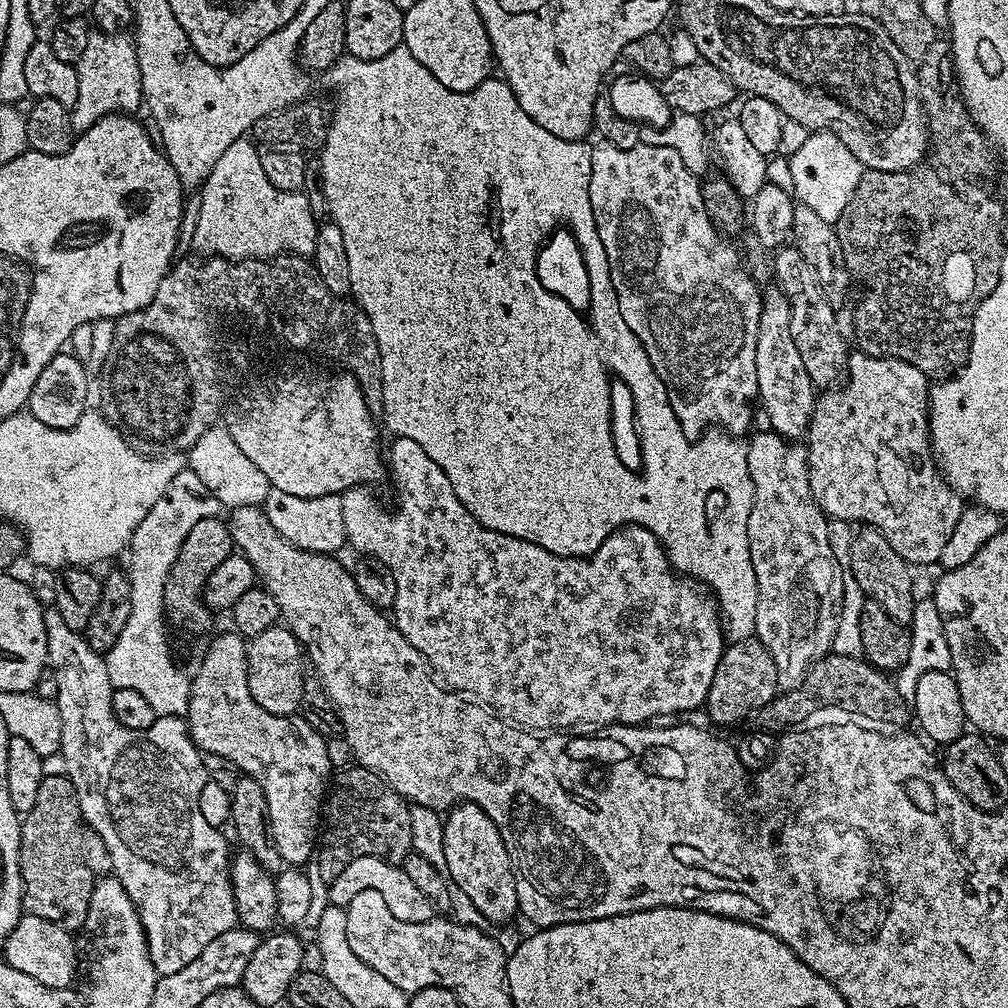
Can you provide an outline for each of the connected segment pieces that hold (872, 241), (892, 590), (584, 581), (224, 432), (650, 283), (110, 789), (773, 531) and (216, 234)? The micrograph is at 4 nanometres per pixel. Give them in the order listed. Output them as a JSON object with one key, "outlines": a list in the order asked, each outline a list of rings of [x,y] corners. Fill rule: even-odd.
{"outlines":[[[[968,112],[964,115],[964,140],[956,142],[956,166],[958,166],[956,174],[930,174],[930,170],[926,170],[923,162],[917,164],[915,168],[908,169],[907,172],[865,171],[864,177],[858,182],[858,186],[850,198],[850,202],[846,202],[846,210],[842,210],[842,214],[836,219],[834,225],[840,243],[843,267],[847,271],[849,268],[856,275],[856,280],[860,283],[861,288],[860,301],[856,304],[856,317],[852,320],[853,326],[856,327],[855,347],[859,351],[865,352],[868,356],[885,356],[895,360],[905,360],[910,362],[910,366],[918,366],[918,370],[922,370],[929,378],[951,377],[969,359],[972,317],[976,314],[976,307],[991,294],[994,286],[998,286],[1000,281],[996,274],[997,247],[994,242],[990,248],[988,246],[980,248],[980,234],[978,234],[978,228],[974,228],[978,224],[974,222],[974,218],[954,218],[954,216],[956,216],[956,200],[958,200],[960,186],[964,190],[966,180],[970,176],[974,176],[976,171],[984,169],[984,154],[989,147],[981,128],[976,125],[972,120],[972,115]]],[[[861,527],[860,532],[851,537],[850,547],[846,553],[847,567],[850,569],[851,579],[855,580],[857,589],[867,599],[873,600],[889,615],[894,622],[908,626],[912,622],[912,572],[908,561],[898,554],[890,542],[876,528]]],[[[398,436],[398,437],[395,437],[395,439],[393,439],[393,440],[392,440],[392,441],[391,441],[391,442],[392,442],[392,443],[393,443],[393,444],[392,444],[392,445],[390,445],[390,446],[389,446],[389,448],[388,448],[388,445],[387,445],[387,448],[386,448],[386,468],[387,468],[387,471],[388,471],[388,472],[389,472],[389,473],[390,473],[390,480],[391,480],[391,476],[392,476],[392,484],[393,484],[393,486],[394,486],[394,487],[396,487],[396,509],[394,509],[394,510],[393,510],[393,512],[387,512],[387,510],[386,510],[386,509],[384,509],[384,508],[383,508],[383,506],[382,506],[382,505],[380,505],[380,504],[379,504],[379,502],[378,502],[378,501],[376,501],[376,500],[375,500],[375,498],[374,498],[374,497],[372,497],[372,496],[371,496],[371,494],[370,494],[370,493],[368,493],[368,492],[371,492],[371,491],[369,491],[369,489],[368,489],[368,488],[367,488],[367,487],[364,487],[364,486],[357,486],[357,487],[354,487],[354,488],[348,488],[348,489],[346,489],[346,490],[345,490],[345,492],[342,492],[342,493],[340,493],[340,495],[339,495],[339,498],[340,498],[340,501],[341,501],[341,502],[342,502],[342,522],[346,522],[346,541],[347,541],[347,543],[348,543],[348,544],[349,544],[349,545],[351,545],[351,544],[353,544],[353,546],[354,546],[354,547],[356,547],[356,548],[357,548],[357,550],[358,550],[358,551],[357,551],[357,553],[360,553],[360,554],[363,554],[363,555],[365,555],[365,556],[373,556],[373,557],[374,557],[374,558],[378,558],[378,559],[379,559],[379,560],[381,560],[381,562],[382,562],[382,563],[384,563],[384,564],[385,564],[385,566],[386,566],[386,567],[388,567],[388,569],[389,569],[389,570],[390,570],[390,574],[392,574],[392,575],[393,575],[393,576],[394,576],[394,586],[395,586],[395,587],[396,587],[396,597],[395,597],[395,598],[394,598],[394,602],[393,602],[393,603],[392,603],[392,607],[391,607],[391,611],[392,611],[392,612],[393,612],[393,613],[395,613],[395,612],[396,612],[396,616],[395,616],[395,615],[394,615],[394,626],[395,626],[395,628],[397,628],[397,629],[398,629],[398,630],[399,630],[399,631],[400,631],[400,633],[401,633],[401,634],[402,634],[402,635],[403,635],[403,636],[404,636],[404,637],[405,637],[405,638],[406,638],[406,642],[410,642],[410,646],[414,646],[414,650],[418,650],[418,651],[419,651],[419,652],[420,652],[420,653],[422,653],[422,655],[424,655],[424,659],[425,659],[425,661],[426,661],[426,663],[427,663],[427,665],[428,665],[428,667],[429,667],[429,669],[431,669],[431,671],[432,671],[432,672],[433,672],[433,673],[435,673],[435,675],[436,675],[436,676],[437,676],[437,677],[439,677],[439,679],[440,679],[440,680],[441,680],[441,681],[443,681],[443,683],[444,683],[444,684],[445,684],[445,685],[447,685],[447,687],[448,687],[448,688],[449,688],[449,689],[452,689],[452,690],[455,690],[455,691],[457,691],[457,692],[459,692],[459,693],[461,693],[461,694],[463,694],[463,695],[464,695],[464,696],[465,696],[465,697],[468,697],[468,698],[471,698],[471,699],[472,699],[472,700],[473,700],[473,701],[476,701],[476,702],[479,702],[479,703],[480,703],[480,704],[481,704],[481,705],[483,705],[483,707],[485,707],[485,708],[487,708],[487,709],[489,709],[489,710],[491,710],[491,711],[492,711],[492,712],[493,712],[493,713],[495,713],[495,715],[496,715],[496,716],[497,716],[497,717],[499,717],[499,719],[501,719],[501,720],[503,720],[503,721],[505,721],[505,722],[507,722],[507,723],[509,723],[509,724],[511,724],[511,725],[513,725],[513,726],[515,726],[515,727],[517,727],[517,728],[519,728],[519,729],[521,729],[521,730],[572,730],[572,729],[575,729],[575,728],[572,728],[572,727],[574,727],[574,726],[575,726],[575,724],[601,724],[601,726],[607,726],[607,725],[609,725],[609,724],[634,724],[634,725],[637,725],[637,726],[640,726],[640,725],[643,725],[643,724],[644,724],[644,723],[645,723],[645,722],[652,722],[652,721],[655,721],[655,720],[652,720],[652,719],[654,719],[654,718],[655,718],[655,716],[668,716],[668,715],[670,715],[670,714],[671,714],[671,712],[692,712],[692,711],[694,711],[694,710],[695,710],[695,708],[696,708],[696,707],[698,707],[698,706],[699,706],[699,704],[700,704],[700,707],[701,707],[701,705],[703,705],[703,704],[704,704],[704,703],[705,703],[705,701],[707,701],[707,699],[708,699],[708,691],[709,691],[709,690],[710,690],[710,682],[714,682],[714,670],[718,670],[718,662],[719,662],[719,661],[720,661],[720,659],[721,659],[721,658],[722,658],[722,654],[723,654],[723,653],[724,653],[724,650],[725,650],[725,647],[726,647],[726,633],[725,633],[725,631],[724,631],[724,629],[723,629],[723,627],[722,627],[722,621],[721,621],[721,618],[720,618],[720,613],[719,613],[719,611],[718,611],[718,608],[717,608],[717,605],[716,605],[716,604],[715,604],[715,603],[714,603],[714,600],[713,600],[713,597],[712,597],[712,596],[711,596],[711,595],[709,595],[709,593],[708,593],[708,592],[707,592],[707,591],[705,591],[705,589],[704,589],[704,588],[703,588],[703,587],[701,587],[701,585],[700,585],[700,584],[699,584],[699,583],[696,583],[696,582],[693,582],[693,581],[692,581],[692,580],[691,580],[691,579],[689,579],[689,577],[688,577],[688,576],[687,576],[687,575],[684,575],[684,574],[678,574],[678,573],[677,573],[677,571],[676,571],[676,569],[675,569],[675,568],[673,568],[673,567],[672,567],[672,565],[671,565],[671,564],[669,564],[669,562],[668,562],[668,556],[667,556],[667,555],[666,555],[666,554],[665,554],[665,553],[664,553],[664,547],[662,547],[662,546],[661,546],[661,545],[660,545],[660,540],[659,540],[659,539],[658,539],[658,538],[657,538],[657,536],[656,536],[656,535],[654,535],[654,533],[652,533],[652,532],[651,532],[651,531],[650,531],[650,530],[646,530],[646,529],[645,529],[645,528],[644,528],[644,527],[643,527],[643,526],[641,526],[641,524],[629,524],[629,523],[627,523],[627,524],[625,524],[625,525],[623,525],[623,526],[621,526],[621,527],[619,527],[619,528],[617,528],[617,529],[616,529],[616,531],[615,531],[615,532],[610,532],[610,533],[608,533],[608,537],[607,537],[607,538],[606,538],[606,539],[604,539],[604,541],[602,541],[602,542],[601,542],[601,543],[600,543],[600,545],[599,545],[599,546],[598,546],[598,548],[597,548],[597,549],[596,549],[596,550],[594,550],[594,551],[593,551],[593,552],[592,552],[592,555],[591,555],[591,556],[589,556],[589,557],[587,557],[587,558],[581,558],[581,557],[579,557],[579,556],[555,556],[555,555],[554,555],[554,553],[552,553],[552,551],[551,551],[551,550],[549,550],[549,548],[543,548],[543,547],[542,547],[542,546],[538,546],[538,545],[537,545],[537,544],[535,544],[535,543],[534,543],[534,542],[526,542],[526,541],[525,541],[525,540],[523,540],[523,539],[522,539],[522,538],[514,538],[514,537],[513,537],[513,536],[512,536],[512,535],[510,535],[510,536],[507,536],[507,535],[506,535],[506,534],[502,534],[502,533],[501,533],[501,532],[495,532],[495,531],[494,531],[494,530],[490,530],[490,529],[489,529],[489,528],[487,528],[487,527],[486,527],[486,526],[482,526],[482,525],[481,525],[481,524],[480,524],[480,523],[479,523],[479,522],[478,522],[478,521],[477,521],[477,520],[475,520],[475,518],[473,518],[473,516],[472,516],[472,515],[471,515],[471,514],[470,514],[470,510],[466,510],[466,506],[462,506],[462,502],[461,502],[461,501],[460,501],[460,500],[459,500],[459,498],[458,498],[458,497],[457,497],[457,496],[456,496],[456,495],[455,495],[455,494],[454,494],[454,490],[453,490],[453,489],[452,489],[452,487],[450,487],[450,485],[448,485],[448,479],[447,479],[447,478],[446,478],[446,474],[445,474],[445,473],[444,473],[444,471],[443,471],[443,470],[442,470],[442,466],[438,466],[438,462],[434,462],[434,458],[430,458],[430,457],[429,457],[429,456],[428,456],[428,455],[427,455],[427,454],[425,454],[425,452],[424,452],[424,451],[423,451],[423,450],[422,450],[422,446],[418,446],[418,442],[414,442],[414,438],[406,438],[406,437],[405,437],[405,436]]],[[[215,424],[208,428],[198,442],[189,449],[187,463],[189,469],[198,474],[199,480],[207,491],[228,508],[240,507],[242,505],[261,505],[265,496],[271,488],[271,484],[262,474],[258,466],[242,453],[238,444],[234,442],[231,431],[222,425]]],[[[600,142],[592,148],[592,169],[590,170],[590,206],[594,210],[594,222],[598,226],[598,238],[602,238],[602,250],[606,250],[610,282],[614,286],[614,294],[618,298],[618,310],[622,310],[622,318],[626,318],[626,326],[638,338],[638,342],[646,350],[646,358],[650,358],[650,366],[662,378],[668,391],[668,404],[674,410],[682,430],[689,438],[699,438],[709,430],[723,429],[729,434],[744,434],[752,424],[752,404],[757,403],[758,366],[756,351],[758,350],[758,326],[762,310],[762,288],[752,281],[750,273],[744,269],[740,256],[734,245],[730,244],[719,228],[708,217],[704,205],[704,189],[698,176],[686,168],[677,150],[670,146],[650,146],[638,143],[633,149],[622,150],[610,143]]],[[[55,606],[44,608],[44,625],[48,631],[47,667],[58,678],[58,698],[55,704],[62,720],[59,754],[65,758],[67,777],[78,794],[84,823],[96,831],[106,844],[113,862],[112,872],[122,882],[126,894],[130,894],[144,927],[150,962],[154,962],[157,977],[178,974],[178,970],[194,962],[194,958],[198,958],[198,954],[202,954],[202,950],[210,946],[218,934],[226,934],[226,930],[237,927],[238,924],[232,897],[230,851],[228,852],[228,844],[224,841],[225,833],[210,826],[210,822],[202,818],[202,810],[198,810],[198,798],[210,780],[209,769],[204,769],[205,757],[193,744],[188,734],[188,725],[179,716],[159,717],[146,730],[130,730],[119,724],[116,715],[112,713],[114,689],[108,677],[104,656],[90,650],[83,635],[70,630],[70,626],[62,622],[62,614],[58,614]],[[86,742],[96,746],[114,746],[95,750],[96,752],[122,752],[122,756],[116,760],[116,770],[96,774],[96,780],[90,766],[90,752],[83,753]]],[[[763,430],[751,441],[747,441],[746,447],[748,449],[748,469],[750,470],[750,478],[752,479],[752,485],[754,486],[754,498],[752,499],[752,509],[750,510],[750,518],[748,519],[748,545],[750,546],[750,562],[754,562],[754,578],[758,582],[758,610],[754,614],[754,626],[756,627],[754,636],[755,639],[762,642],[762,646],[766,648],[770,654],[770,658],[774,660],[774,666],[776,667],[776,673],[778,674],[778,682],[776,683],[777,689],[787,690],[790,688],[796,688],[799,684],[806,678],[806,674],[809,670],[816,665],[817,662],[821,660],[823,656],[829,655],[832,652],[832,639],[836,637],[836,622],[840,615],[840,610],[842,607],[842,601],[845,599],[846,593],[844,590],[844,581],[846,579],[845,569],[842,567],[840,569],[840,564],[838,561],[838,553],[830,546],[830,538],[828,537],[828,520],[825,517],[824,509],[818,507],[814,502],[814,494],[810,490],[810,474],[808,473],[808,450],[803,443],[793,442],[791,440],[785,440],[784,437],[779,436],[778,433],[771,430]]],[[[248,138],[230,142],[230,146],[222,150],[222,158],[214,162],[199,192],[200,209],[196,212],[196,229],[192,232],[192,244],[200,251],[197,253],[205,257],[225,256],[227,260],[266,260],[285,254],[310,258],[314,254],[318,219],[312,213],[311,202],[303,191],[287,192],[271,184],[262,170],[260,148],[252,145]]]]}

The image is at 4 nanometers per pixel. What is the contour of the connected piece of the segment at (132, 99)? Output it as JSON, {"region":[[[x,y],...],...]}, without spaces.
{"region":[[[99,30],[89,31],[88,41],[86,42],[86,50],[82,50],[82,58],[74,66],[76,73],[78,74],[78,98],[75,104],[71,105],[70,115],[72,117],[72,127],[77,133],[85,132],[87,128],[92,126],[94,122],[98,122],[103,116],[111,116],[113,114],[132,114],[137,110],[136,107],[141,107],[142,93],[140,91],[140,63],[136,57],[136,42],[131,35],[126,36],[123,31],[118,32],[103,32]]]}

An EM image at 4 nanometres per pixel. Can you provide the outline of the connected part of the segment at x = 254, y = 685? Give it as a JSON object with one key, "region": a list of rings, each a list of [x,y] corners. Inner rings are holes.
{"region":[[[287,626],[267,628],[266,630],[262,630],[262,634],[251,637],[247,641],[247,646],[248,686],[254,702],[258,702],[258,706],[262,706],[262,710],[266,710],[275,716],[295,717],[299,713],[296,711],[301,711],[304,702],[304,678],[306,675],[304,664],[306,668],[306,660],[302,655],[302,645],[297,640],[296,635],[292,633],[292,629]]]}

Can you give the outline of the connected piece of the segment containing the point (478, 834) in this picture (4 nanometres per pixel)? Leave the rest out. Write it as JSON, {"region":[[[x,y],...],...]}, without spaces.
{"region":[[[461,802],[451,809],[443,817],[444,825],[444,850],[446,866],[448,867],[447,877],[458,884],[462,890],[474,902],[474,906],[483,916],[485,921],[493,920],[500,924],[508,920],[518,912],[518,894],[516,893],[516,874],[514,861],[510,851],[510,845],[504,841],[498,826],[489,818],[476,804]]]}

